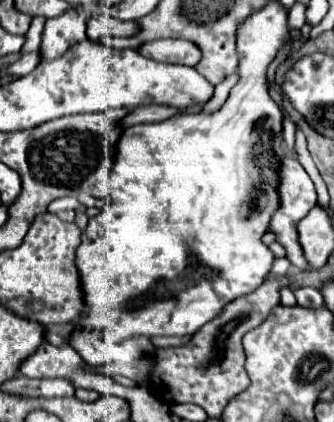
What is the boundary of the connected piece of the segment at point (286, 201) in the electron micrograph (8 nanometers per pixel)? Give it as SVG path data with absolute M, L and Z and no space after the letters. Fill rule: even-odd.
M284 157L276 169L278 175L278 199L280 205L274 211L268 231L276 235L276 241L286 249L286 257L292 265L300 267L302 271L306 271L306 259L302 255L302 247L298 243L298 223L308 215L308 211L316 205L316 189L312 179L308 177L308 173L304 171L304 167L298 163L298 159L294 157Z

